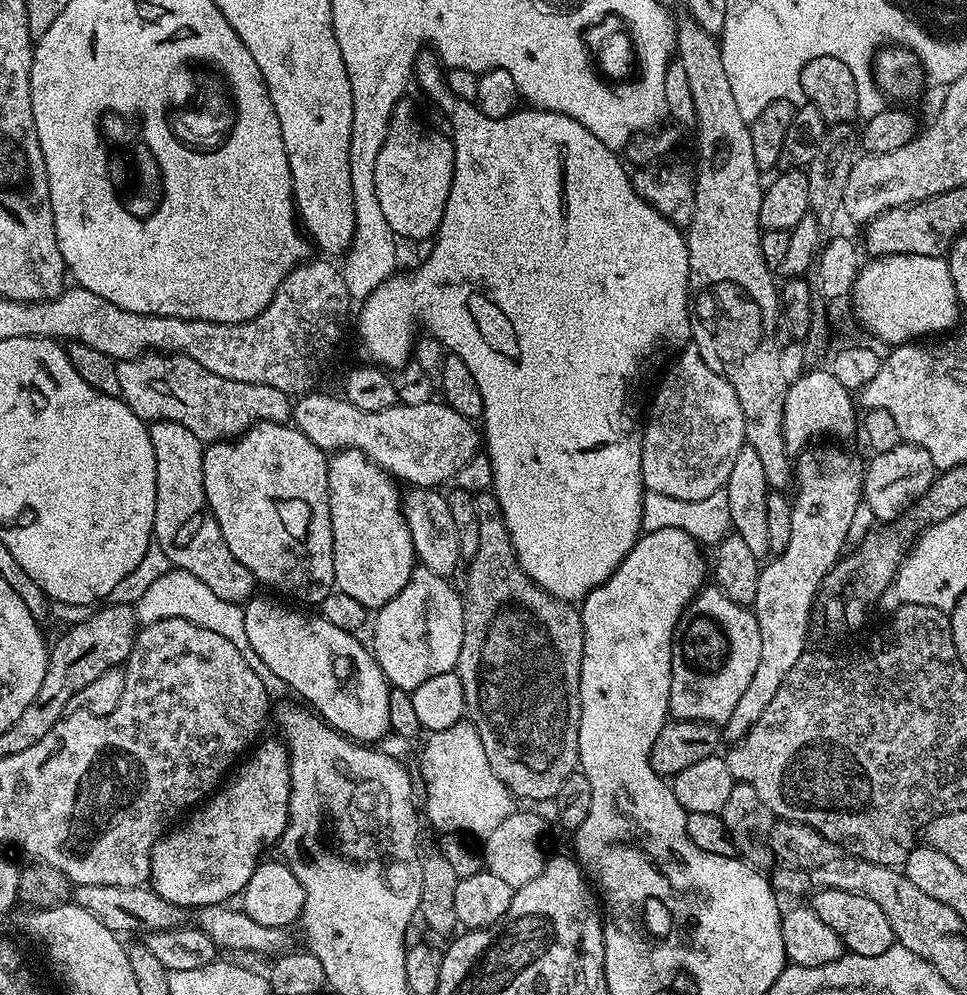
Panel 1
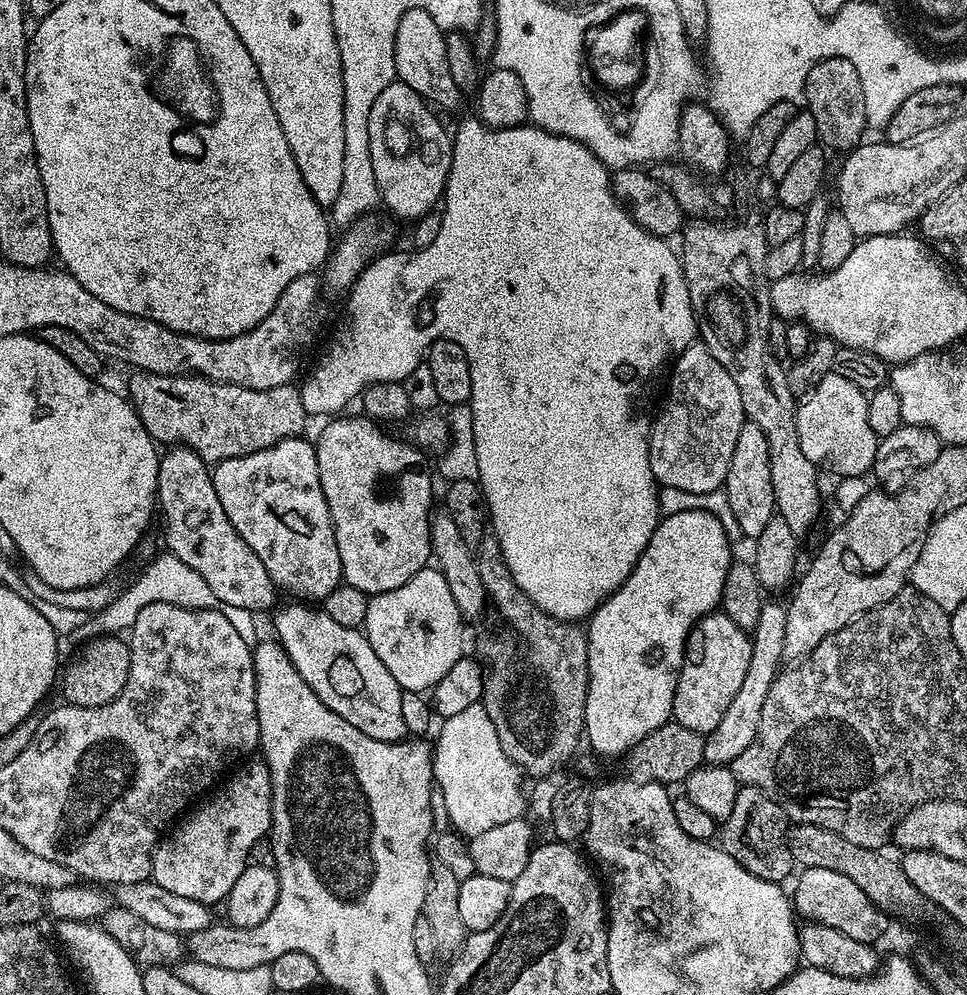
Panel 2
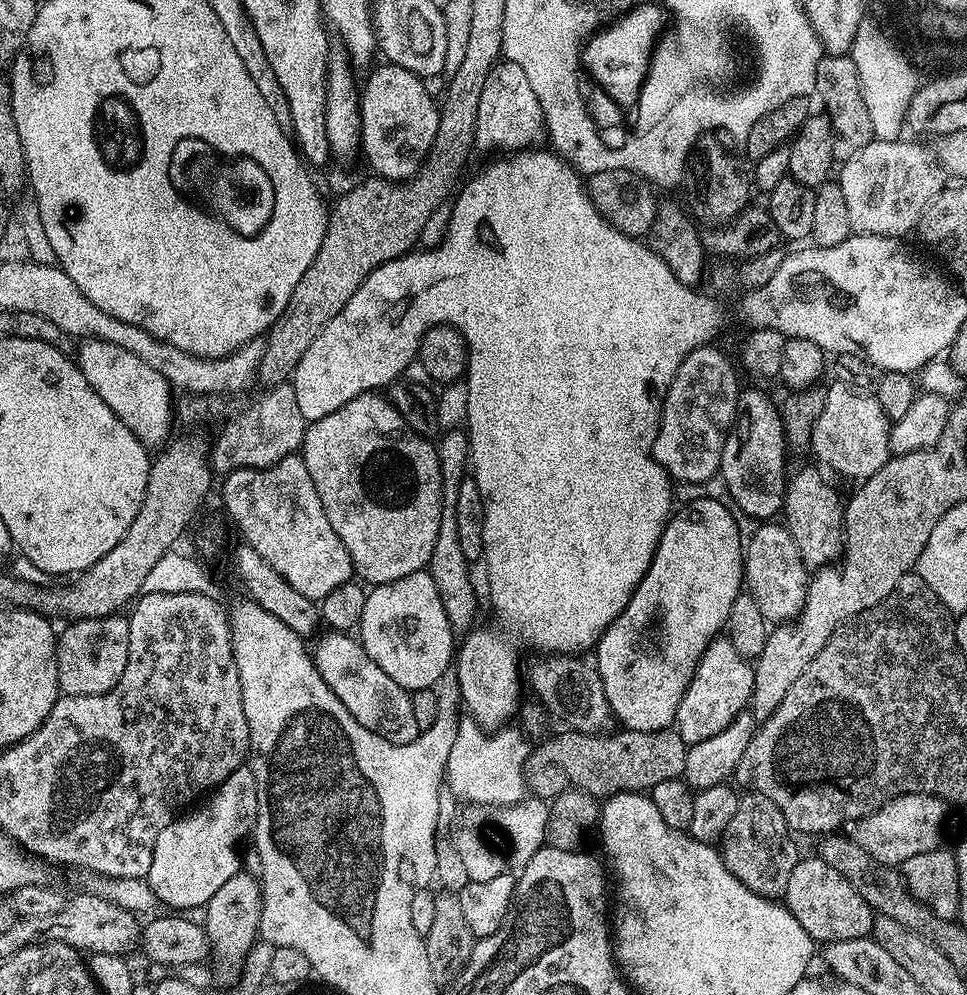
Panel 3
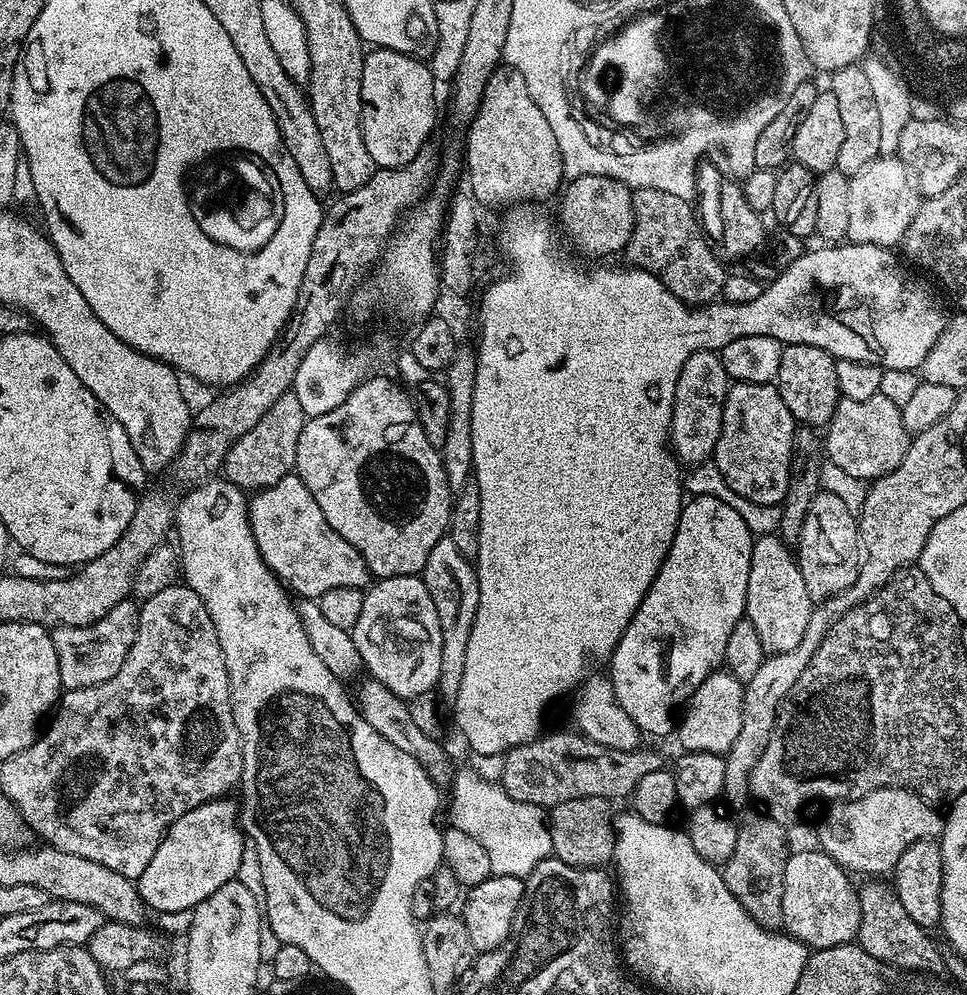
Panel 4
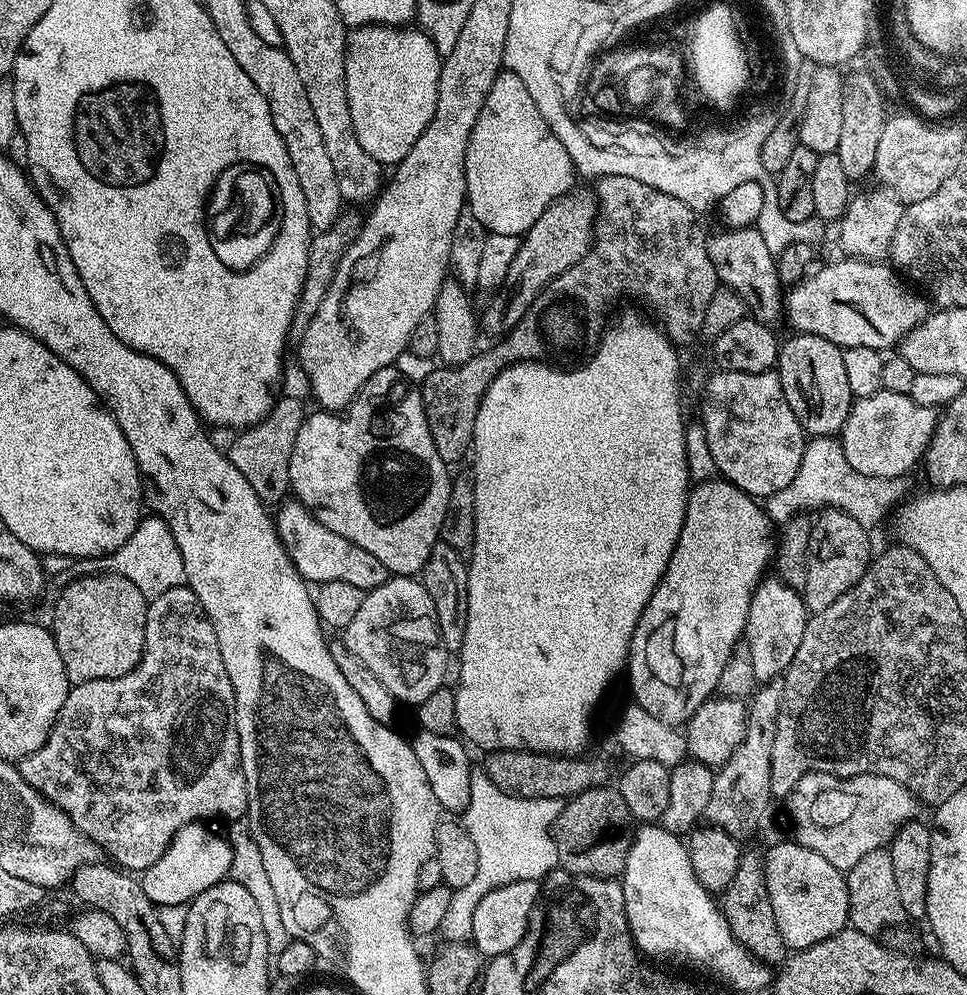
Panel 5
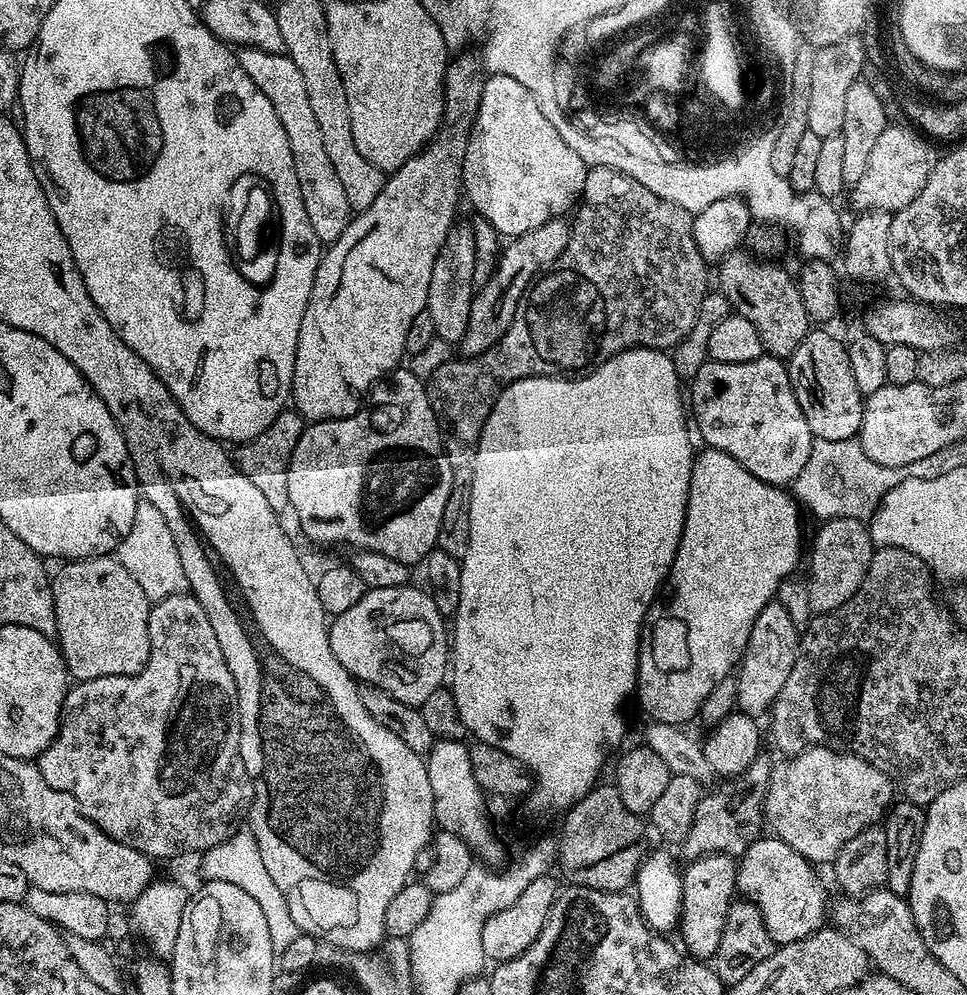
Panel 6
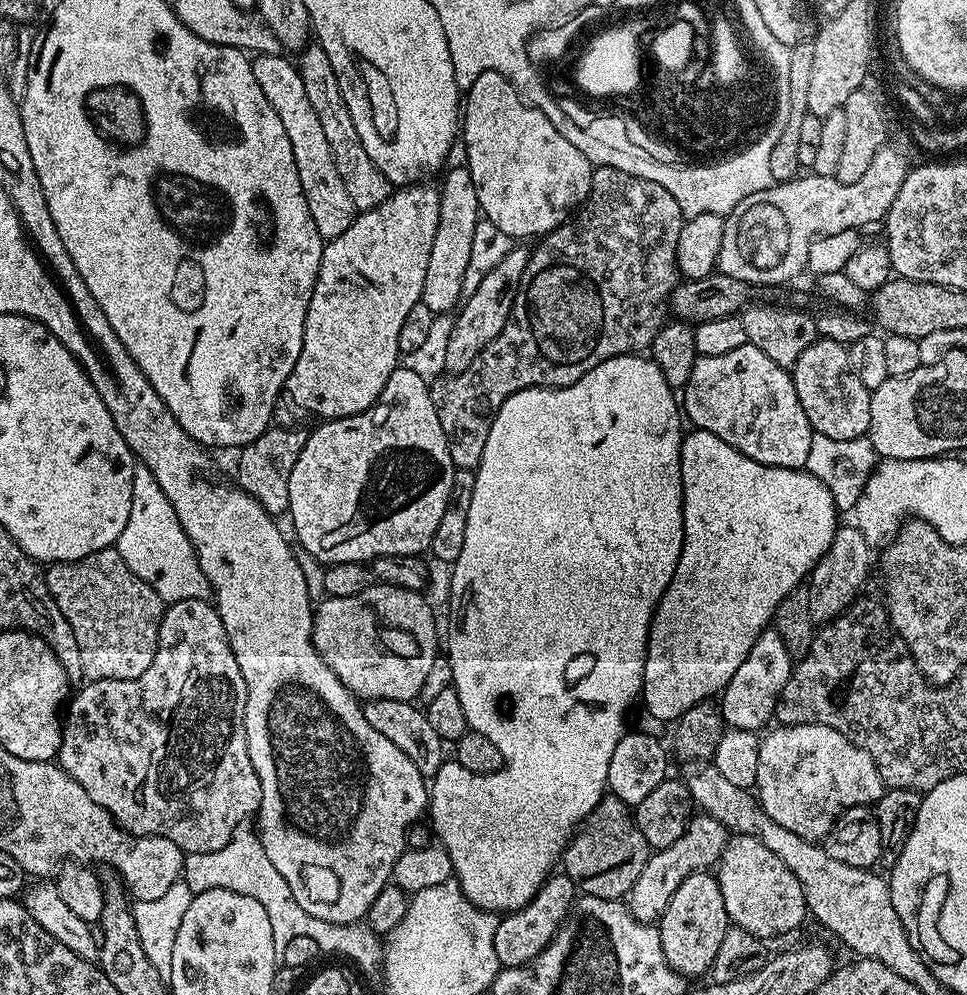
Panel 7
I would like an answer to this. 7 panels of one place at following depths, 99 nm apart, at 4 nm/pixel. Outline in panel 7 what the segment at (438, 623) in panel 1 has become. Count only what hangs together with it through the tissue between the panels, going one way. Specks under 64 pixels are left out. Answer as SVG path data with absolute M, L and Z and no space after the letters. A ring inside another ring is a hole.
M373 583L371 588L362 590L350 598L328 596L317 603L312 618L312 641L316 653L330 666L330 670L342 682L346 690L361 701L369 700L410 700L420 695L430 670L438 662L436 647L442 640L436 637L436 616L425 597L409 588L395 588L389 584Z

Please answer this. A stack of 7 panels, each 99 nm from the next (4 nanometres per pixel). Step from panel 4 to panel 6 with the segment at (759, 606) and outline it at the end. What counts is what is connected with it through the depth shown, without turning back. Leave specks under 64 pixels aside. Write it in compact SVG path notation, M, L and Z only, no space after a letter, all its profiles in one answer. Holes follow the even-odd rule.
M777 602L767 604L758 614L754 622L754 630L750 630L750 638L746 642L746 650L740 658L738 671L735 673L738 686L737 709L747 716L763 717L771 709L778 698L782 685L790 669L794 667L794 658L800 645L800 632L791 621L785 606Z

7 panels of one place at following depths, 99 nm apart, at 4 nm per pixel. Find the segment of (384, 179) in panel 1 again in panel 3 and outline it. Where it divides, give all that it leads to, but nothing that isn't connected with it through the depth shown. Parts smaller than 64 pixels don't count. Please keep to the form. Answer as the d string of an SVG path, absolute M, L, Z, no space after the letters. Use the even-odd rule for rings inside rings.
M384 62L381 65L381 68L371 69L373 72L359 93L362 156L368 159L377 177L403 182L411 180L431 154L440 125L440 110L421 77L402 70L397 64Z

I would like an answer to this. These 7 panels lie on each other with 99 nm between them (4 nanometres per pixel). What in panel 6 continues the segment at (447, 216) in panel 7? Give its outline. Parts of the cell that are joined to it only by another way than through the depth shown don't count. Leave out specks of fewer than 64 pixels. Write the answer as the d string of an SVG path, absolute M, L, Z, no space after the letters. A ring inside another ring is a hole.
M455 223L447 232L446 240L438 257L434 260L433 273L430 274L430 287L427 290L428 311L436 335L449 344L459 343L465 333L466 321L470 316L470 302L475 296L475 282L473 280L477 252L475 250L475 236L469 223Z

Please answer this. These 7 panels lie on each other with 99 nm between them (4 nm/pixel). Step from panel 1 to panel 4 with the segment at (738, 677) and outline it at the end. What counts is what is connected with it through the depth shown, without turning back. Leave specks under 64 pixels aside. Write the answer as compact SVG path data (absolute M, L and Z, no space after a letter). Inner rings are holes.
M727 670L711 672L702 686L694 690L688 703L683 705L682 715L674 732L674 736L680 739L681 749L684 752L727 754L734 746L734 738L738 738L738 730L742 727L743 705L744 684L741 680Z

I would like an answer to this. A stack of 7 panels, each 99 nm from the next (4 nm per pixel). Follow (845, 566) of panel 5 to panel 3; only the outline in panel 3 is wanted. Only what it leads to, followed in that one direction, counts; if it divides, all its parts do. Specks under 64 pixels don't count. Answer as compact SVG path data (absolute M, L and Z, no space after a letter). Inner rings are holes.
M819 467L800 468L789 475L784 489L782 520L802 554L802 562L809 570L826 568L839 561L844 550L844 504L842 496L824 481Z

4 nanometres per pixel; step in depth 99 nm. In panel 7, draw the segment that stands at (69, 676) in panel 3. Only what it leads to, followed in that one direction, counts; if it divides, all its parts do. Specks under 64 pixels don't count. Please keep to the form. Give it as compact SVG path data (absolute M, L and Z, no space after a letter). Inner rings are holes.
M115 547L103 548L81 560L53 564L44 572L44 580L58 610L62 610L66 622L70 622L74 638L78 638L85 681L133 680L144 673L150 662L154 662L160 619L166 607L164 599L149 584L142 582L126 562L122 562L122 554L118 554Z

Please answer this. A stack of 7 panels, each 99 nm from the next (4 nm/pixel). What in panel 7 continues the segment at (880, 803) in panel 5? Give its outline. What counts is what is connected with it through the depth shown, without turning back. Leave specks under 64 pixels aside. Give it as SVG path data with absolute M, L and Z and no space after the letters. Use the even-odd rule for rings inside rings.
M786 724L773 727L768 734L768 737L765 735L760 741L758 778L754 792L762 810L766 810L766 814L770 814L778 826L798 834L798 838L823 842L846 810L872 806L882 798L886 785L874 766L874 758L838 734L838 730L830 730L830 726L821 724Z

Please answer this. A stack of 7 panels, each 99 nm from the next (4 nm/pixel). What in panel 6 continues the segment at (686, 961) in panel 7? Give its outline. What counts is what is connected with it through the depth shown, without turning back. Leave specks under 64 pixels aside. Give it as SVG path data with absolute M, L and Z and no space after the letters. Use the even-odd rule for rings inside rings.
M710 854L700 856L696 860L687 861L682 868L682 927L680 936L684 939L683 947L687 955L707 961L715 957L718 942L722 938L722 930L726 926L726 914L734 897L736 887L737 861L726 854Z

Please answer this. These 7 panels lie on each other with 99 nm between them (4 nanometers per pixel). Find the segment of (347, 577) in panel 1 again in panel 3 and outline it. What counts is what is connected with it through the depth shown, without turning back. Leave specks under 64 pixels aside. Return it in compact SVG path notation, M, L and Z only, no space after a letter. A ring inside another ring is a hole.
M379 391L367 392L334 410L334 414L326 414L326 418L309 423L304 432L302 455L306 462L306 470L310 470L310 478L314 478L314 490L318 490L318 498L322 498L322 510L326 518L330 518L330 526L334 526L334 534L342 538L342 546L346 546L346 554L350 554L352 571L365 585L375 586L389 584L398 578L406 578L406 574L425 571L434 552L434 544L438 537L439 518L442 515L442 470L439 468L437 445L427 436L419 436L412 427L398 414L391 399Z

